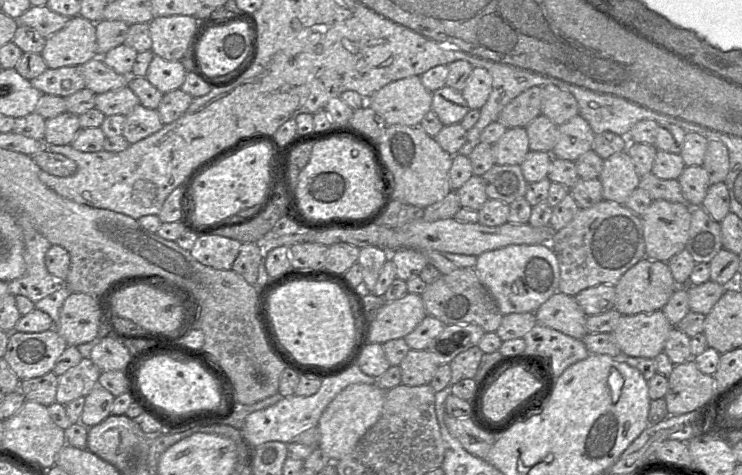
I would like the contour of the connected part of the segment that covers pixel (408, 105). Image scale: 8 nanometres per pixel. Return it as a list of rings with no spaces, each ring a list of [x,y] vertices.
[[[411,76],[391,82],[367,100],[370,106],[387,125],[419,126],[424,116],[432,110],[432,93],[422,84],[420,76]]]

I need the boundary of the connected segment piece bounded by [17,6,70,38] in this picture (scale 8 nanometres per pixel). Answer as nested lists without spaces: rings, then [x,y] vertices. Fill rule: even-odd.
[[[31,6],[18,19],[18,25],[25,25],[38,31],[48,38],[63,29],[70,18],[60,15],[47,6]]]

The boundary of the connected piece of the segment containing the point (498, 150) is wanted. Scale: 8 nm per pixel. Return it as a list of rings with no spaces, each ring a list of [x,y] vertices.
[[[510,128],[492,145],[496,165],[520,165],[529,153],[526,128]]]

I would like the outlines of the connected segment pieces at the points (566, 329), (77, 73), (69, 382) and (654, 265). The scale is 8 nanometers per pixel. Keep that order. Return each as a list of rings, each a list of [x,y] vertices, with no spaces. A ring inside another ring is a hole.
[[[557,291],[535,312],[537,322],[555,329],[577,340],[588,333],[587,315],[575,300],[575,297]]]
[[[81,66],[47,68],[41,75],[32,79],[30,83],[42,94],[57,95],[63,98],[86,88]]]
[[[83,358],[77,366],[58,376],[56,402],[66,405],[79,397],[86,397],[98,385],[101,372],[89,358]]]
[[[644,257],[626,271],[615,285],[614,309],[621,315],[662,311],[677,287],[667,262]]]

